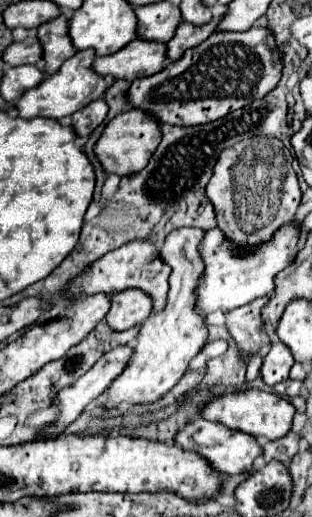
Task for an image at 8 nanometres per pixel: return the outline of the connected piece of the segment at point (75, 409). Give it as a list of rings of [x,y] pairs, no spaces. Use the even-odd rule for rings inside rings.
[[[118,345],[116,349],[104,353],[104,357],[100,357],[100,361],[96,361],[96,365],[88,373],[84,373],[84,377],[80,377],[72,387],[62,389],[58,393],[58,403],[60,403],[58,419],[46,431],[44,437],[60,435],[64,427],[72,423],[90,401],[98,399],[108,389],[108,385],[124,371],[124,365],[128,365],[130,359],[132,359],[132,347]]]

